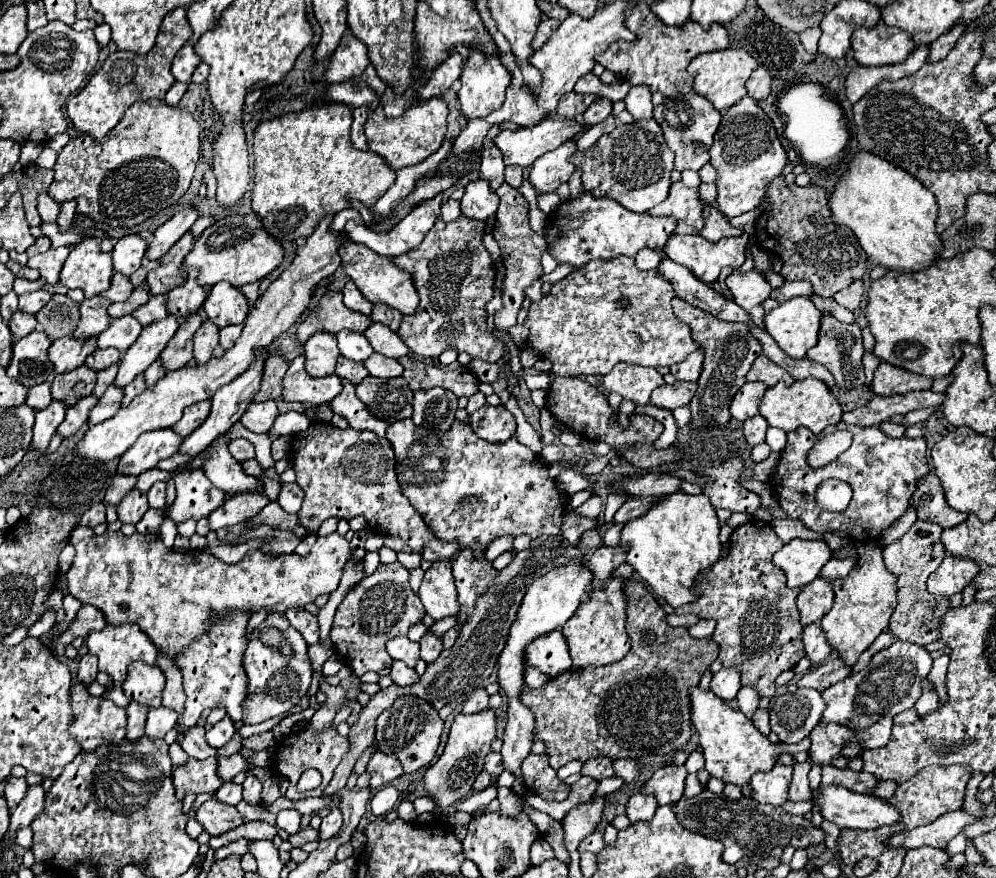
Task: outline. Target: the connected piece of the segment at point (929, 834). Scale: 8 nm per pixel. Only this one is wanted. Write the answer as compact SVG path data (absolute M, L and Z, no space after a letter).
M955 810L939 816L935 822L927 826L919 826L909 832L895 834L891 838L893 846L903 846L903 848L921 848L921 846L933 846L933 848L945 848L965 826L977 822L979 818L971 816L969 812Z

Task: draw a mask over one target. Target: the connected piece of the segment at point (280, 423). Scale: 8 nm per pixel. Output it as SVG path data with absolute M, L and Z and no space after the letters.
M287 412L287 414L279 414L269 430L271 436L279 438L279 436L289 436L295 432L303 432L307 430L307 426L311 426L311 420L305 414L297 414L297 412Z

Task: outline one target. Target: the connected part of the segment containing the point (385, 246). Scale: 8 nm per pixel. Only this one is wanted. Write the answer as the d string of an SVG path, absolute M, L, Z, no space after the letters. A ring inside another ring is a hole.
M437 194L433 200L415 206L415 208L413 208L403 220L399 220L399 224L395 224L391 230L389 230L389 220L383 222L383 224L379 224L379 226L355 224L355 222L351 220L351 222L347 222L347 226L345 226L345 234L347 234L349 240L353 240L353 242L367 246L367 248L371 248L373 252L377 252L377 254L381 254L381 256L393 258L393 256L403 254L405 250L409 252L411 248L417 248L417 246L423 242L425 234L433 228L433 224L437 222L437 218L439 218L439 214L441 214L441 204L443 204L443 196Z

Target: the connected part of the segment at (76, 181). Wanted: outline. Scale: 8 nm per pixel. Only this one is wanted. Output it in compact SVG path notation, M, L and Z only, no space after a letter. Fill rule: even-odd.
M163 100L135 102L125 118L103 138L95 140L89 134L81 134L59 152L55 164L55 178L49 186L49 196L55 202L77 202L77 212L89 216L97 224L133 228L135 224L155 216L163 208L175 204L189 188L195 166L199 160L199 124L193 116L181 108L167 106Z

